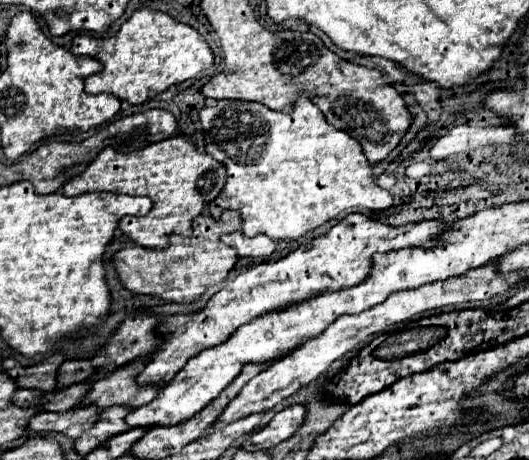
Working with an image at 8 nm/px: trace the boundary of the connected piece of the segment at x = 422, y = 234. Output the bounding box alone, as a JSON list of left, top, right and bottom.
[137,214,447,386]

